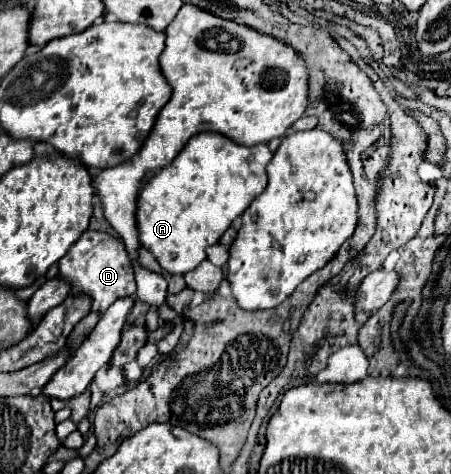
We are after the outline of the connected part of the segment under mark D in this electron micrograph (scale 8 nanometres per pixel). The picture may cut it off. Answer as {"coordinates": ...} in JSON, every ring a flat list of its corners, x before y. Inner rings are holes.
{"coordinates":[[86,230,76,240,74,248,70,248,58,264,60,264,60,276,64,280,70,280,70,284,74,284,72,292,86,292,94,300,92,310,104,312,118,298,136,294,134,268,132,268,132,262,124,250,124,244,106,232]]}

